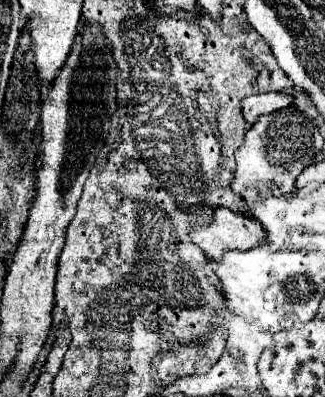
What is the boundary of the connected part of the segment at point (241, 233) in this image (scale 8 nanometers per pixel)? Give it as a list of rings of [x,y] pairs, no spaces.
[[[216,208],[212,214],[212,220],[208,226],[204,228],[194,228],[190,232],[190,238],[194,244],[198,244],[204,254],[212,260],[220,260],[224,252],[228,250],[250,250],[254,246],[258,246],[264,240],[264,228],[260,222],[256,222],[254,218],[250,218],[248,214],[242,212],[232,212],[230,208]]]

